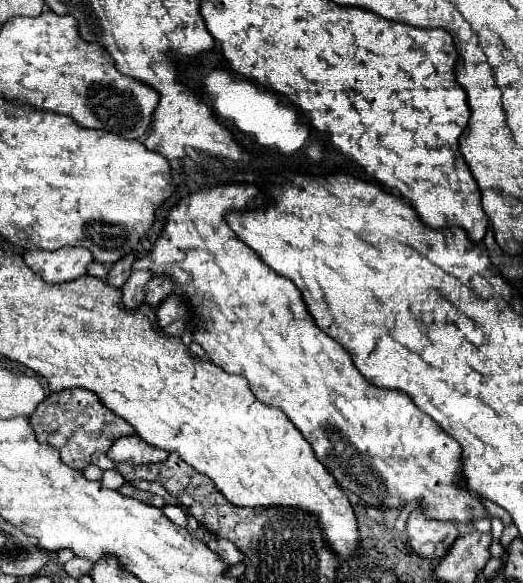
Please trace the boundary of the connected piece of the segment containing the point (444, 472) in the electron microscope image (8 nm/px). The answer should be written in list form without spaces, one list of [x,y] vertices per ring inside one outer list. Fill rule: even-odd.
[[[232,180],[230,184],[220,184],[220,182],[218,182],[218,184],[212,184],[212,186],[208,186],[208,188],[202,188],[200,192],[196,192],[196,194],[192,194],[192,196],[182,198],[182,200],[168,212],[166,226],[164,226],[162,234],[158,236],[152,252],[150,252],[146,258],[136,260],[136,262],[134,262],[134,270],[152,270],[156,276],[164,272],[166,276],[170,276],[170,278],[174,280],[174,284],[176,284],[174,292],[180,294],[180,296],[184,296],[184,298],[192,304],[194,314],[196,314],[196,318],[198,318],[194,342],[202,344],[202,348],[206,350],[208,358],[210,358],[216,366],[220,366],[224,372],[244,376],[244,378],[248,380],[248,384],[250,384],[250,390],[254,392],[254,396],[256,396],[258,400],[264,400],[264,402],[270,404],[270,406],[278,406],[278,408],[290,418],[290,422],[302,432],[302,436],[310,442],[316,458],[328,468],[328,472],[338,480],[338,484],[340,484],[346,492],[358,496],[358,498],[360,498],[364,504],[368,504],[368,506],[384,506],[384,504],[386,504],[386,506],[398,508],[400,504],[408,504],[410,500],[418,500],[422,512],[426,512],[426,516],[438,518],[438,520],[452,520],[452,522],[470,524],[470,522],[474,522],[474,520],[478,520],[478,518],[486,518],[488,512],[486,512],[486,508],[484,508],[484,504],[482,504],[482,498],[480,498],[480,496],[476,498],[476,494],[466,488],[466,478],[464,478],[464,472],[462,472],[462,452],[460,452],[460,444],[454,442],[446,432],[442,432],[442,430],[438,428],[438,424],[434,424],[424,412],[420,412],[420,410],[412,404],[412,400],[410,400],[408,396],[404,396],[402,392],[398,392],[398,390],[382,390],[382,388],[370,386],[370,384],[366,382],[366,378],[358,372],[358,368],[354,366],[354,362],[350,360],[350,352],[346,352],[346,348],[342,348],[342,344],[338,344],[336,340],[330,340],[330,336],[326,336],[326,332],[322,332],[322,330],[314,324],[314,318],[306,312],[306,306],[302,304],[300,292],[298,292],[296,288],[292,288],[290,280],[278,276],[278,274],[272,272],[268,266],[264,266],[262,260],[260,260],[258,256],[254,256],[254,252],[252,252],[244,242],[240,242],[240,240],[234,236],[234,232],[228,228],[228,224],[226,224],[226,220],[224,220],[224,214],[226,214],[226,212],[230,212],[230,210],[256,210],[256,206],[260,206],[260,204],[262,204],[262,194],[260,194],[258,186],[254,186],[254,184],[250,184],[250,182],[236,182],[236,180]]]

